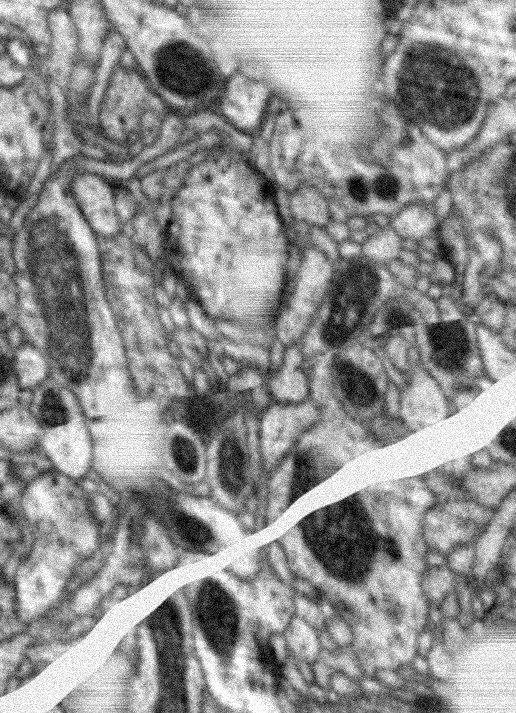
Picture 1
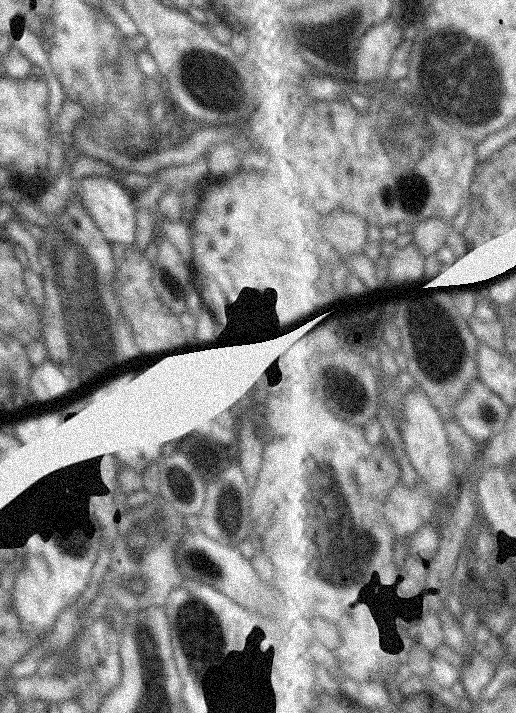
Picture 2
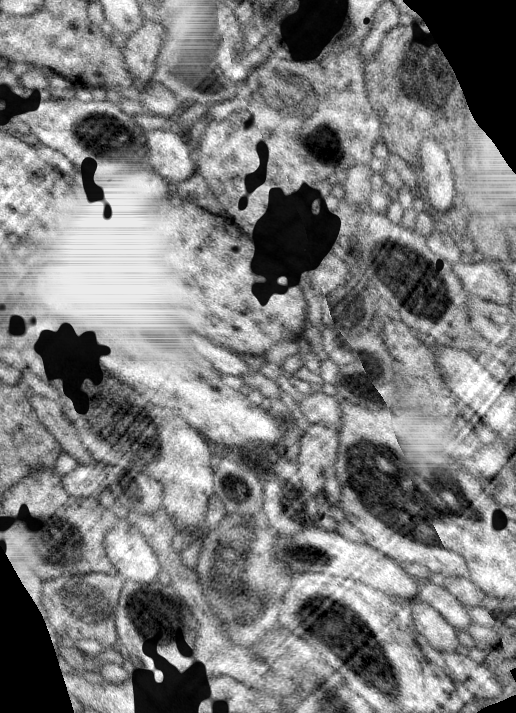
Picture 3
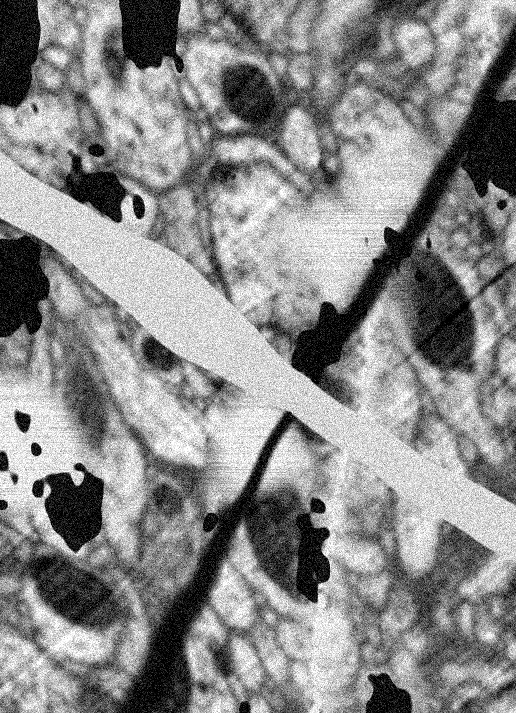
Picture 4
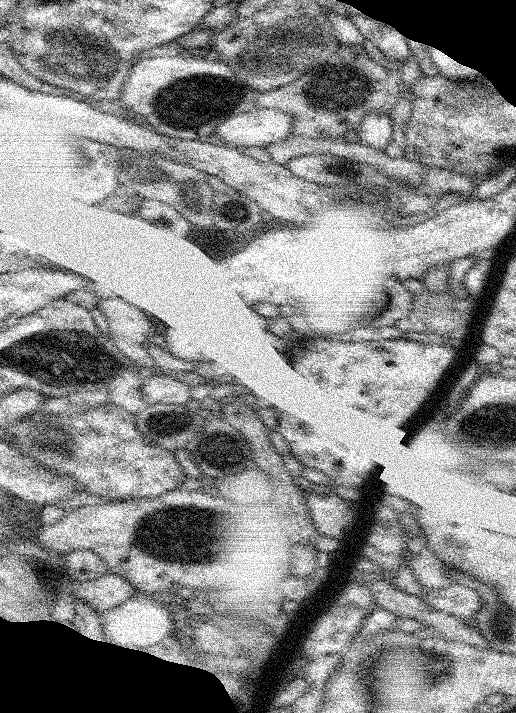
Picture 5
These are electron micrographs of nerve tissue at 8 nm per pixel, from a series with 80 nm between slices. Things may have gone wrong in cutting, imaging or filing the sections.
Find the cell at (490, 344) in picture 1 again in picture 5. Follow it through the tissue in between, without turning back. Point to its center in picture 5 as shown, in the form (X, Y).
(109, 590)

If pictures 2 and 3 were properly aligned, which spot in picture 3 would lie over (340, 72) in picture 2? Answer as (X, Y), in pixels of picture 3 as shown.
(213, 95)

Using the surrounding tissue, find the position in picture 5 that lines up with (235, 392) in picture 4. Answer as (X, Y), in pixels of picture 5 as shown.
(273, 319)

